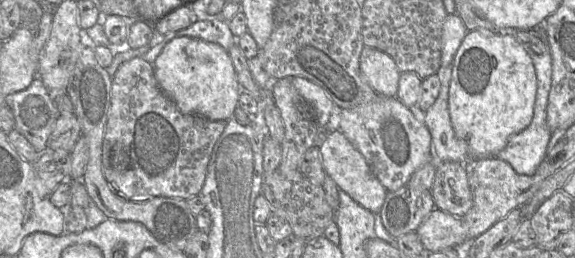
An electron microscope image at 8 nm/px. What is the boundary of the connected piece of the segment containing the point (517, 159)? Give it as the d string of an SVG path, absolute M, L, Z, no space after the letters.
M530 42L525 43L524 48L532 59L537 78L537 91L534 103L533 118L527 128L513 135L509 139L506 147L501 150L496 157L507 162L517 174L530 176L537 171L539 165L544 159L552 134L552 131L547 125L546 112L552 80L552 57L549 45L548 51L541 55L537 55L533 52L530 46Z

